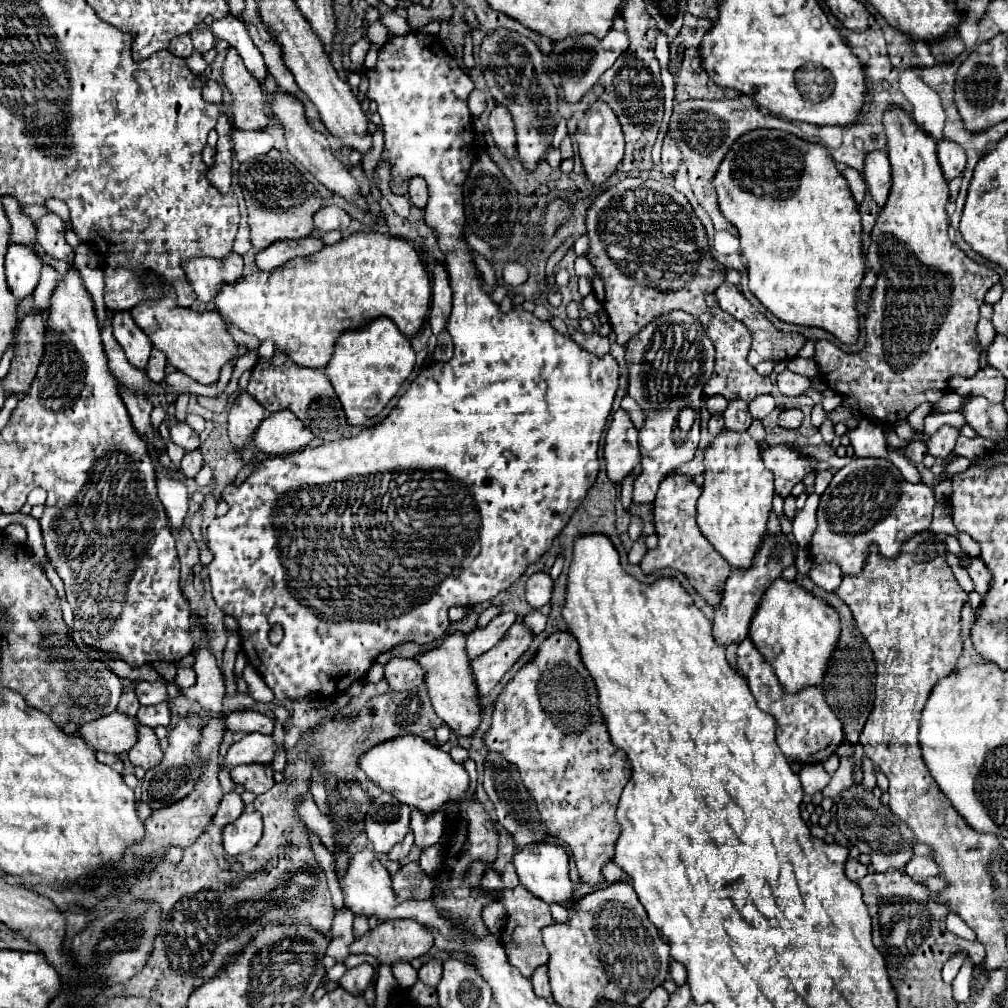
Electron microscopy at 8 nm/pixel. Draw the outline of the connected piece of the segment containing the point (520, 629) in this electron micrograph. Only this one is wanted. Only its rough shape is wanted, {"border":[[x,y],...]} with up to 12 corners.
{"border":[[512,624],[470,662],[480,698],[530,646],[532,632]]}

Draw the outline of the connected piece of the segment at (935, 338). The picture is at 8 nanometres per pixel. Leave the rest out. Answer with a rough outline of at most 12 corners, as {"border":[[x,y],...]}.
{"border":[[888,106],[866,346],[828,386],[898,424],[976,374],[1000,282],[948,238],[936,140]]}

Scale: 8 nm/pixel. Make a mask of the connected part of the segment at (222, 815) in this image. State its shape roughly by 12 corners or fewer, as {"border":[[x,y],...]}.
{"border":[[228,792],[210,824],[224,828],[242,812],[240,794]]}

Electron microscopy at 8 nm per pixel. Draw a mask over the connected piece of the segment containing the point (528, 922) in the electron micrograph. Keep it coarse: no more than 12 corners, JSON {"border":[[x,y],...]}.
{"border":[[524,886],[486,888],[508,914],[508,962],[530,978],[548,962],[548,904]]}

